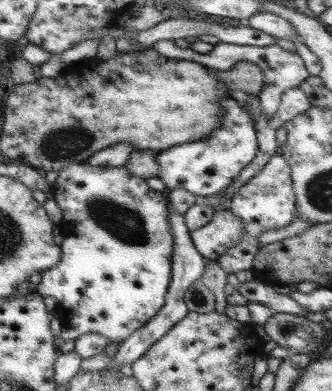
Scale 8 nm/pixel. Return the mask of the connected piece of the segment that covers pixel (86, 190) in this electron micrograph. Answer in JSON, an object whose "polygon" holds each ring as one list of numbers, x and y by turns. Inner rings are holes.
{"polygon":[[85,161,63,166,51,188,52,199,61,209,60,226,65,232,59,245,61,259,54,268,41,272,40,282,32,292,55,298,57,305,70,317,70,320,60,322,61,331,54,337,53,344,58,348,62,341,73,340,87,332,101,334,109,343,121,343,163,307,173,248,171,227,167,223,168,197,151,190,145,179,129,174,125,166,97,168,85,166]]}

